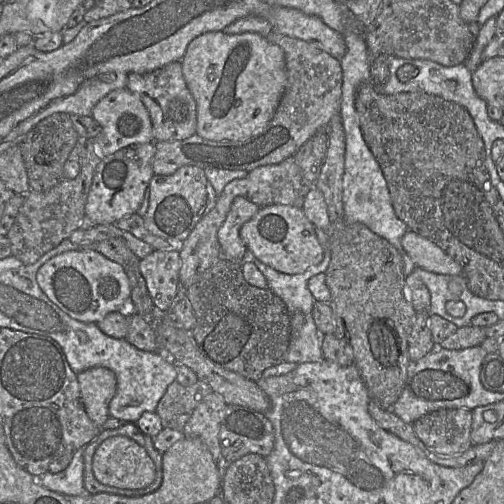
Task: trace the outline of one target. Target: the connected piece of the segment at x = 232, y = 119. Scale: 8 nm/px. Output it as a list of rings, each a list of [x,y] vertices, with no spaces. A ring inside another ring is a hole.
[[[223,31],[204,33],[189,43],[180,64],[197,106],[196,134],[208,140],[243,140],[258,134],[273,118],[287,85],[283,50],[254,32],[236,35]]]

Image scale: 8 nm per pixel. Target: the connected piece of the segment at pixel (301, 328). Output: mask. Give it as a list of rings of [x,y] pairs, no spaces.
[[[316,228],[316,235],[324,250],[324,258],[319,264],[308,268],[303,273],[281,273],[262,263],[252,255],[248,258],[254,262],[255,266],[265,276],[268,289],[270,289],[275,295],[284,301],[290,313],[292,314],[291,340],[287,354],[285,356],[285,361],[294,362],[297,364],[317,362],[324,359],[323,352],[321,350],[321,338],[324,334],[320,333],[312,317],[312,310],[316,300],[308,288],[308,280],[316,274],[325,273],[330,263],[330,247],[328,237],[324,230]]]

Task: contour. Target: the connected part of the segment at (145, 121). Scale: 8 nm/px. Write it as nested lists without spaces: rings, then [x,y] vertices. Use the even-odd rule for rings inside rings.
[[[127,88],[111,91],[93,108],[91,116],[97,124],[96,149],[101,157],[114,154],[130,145],[155,142],[150,115],[138,95]]]

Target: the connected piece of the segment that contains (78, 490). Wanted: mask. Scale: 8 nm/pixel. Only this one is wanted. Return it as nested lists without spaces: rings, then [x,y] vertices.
[[[83,448],[78,449],[74,452],[73,458],[70,464],[61,472],[51,473],[48,470],[41,474],[40,476],[34,476],[38,478],[38,483],[43,487],[60,493],[64,496],[78,496],[86,492],[84,487],[84,458],[83,458]]]

